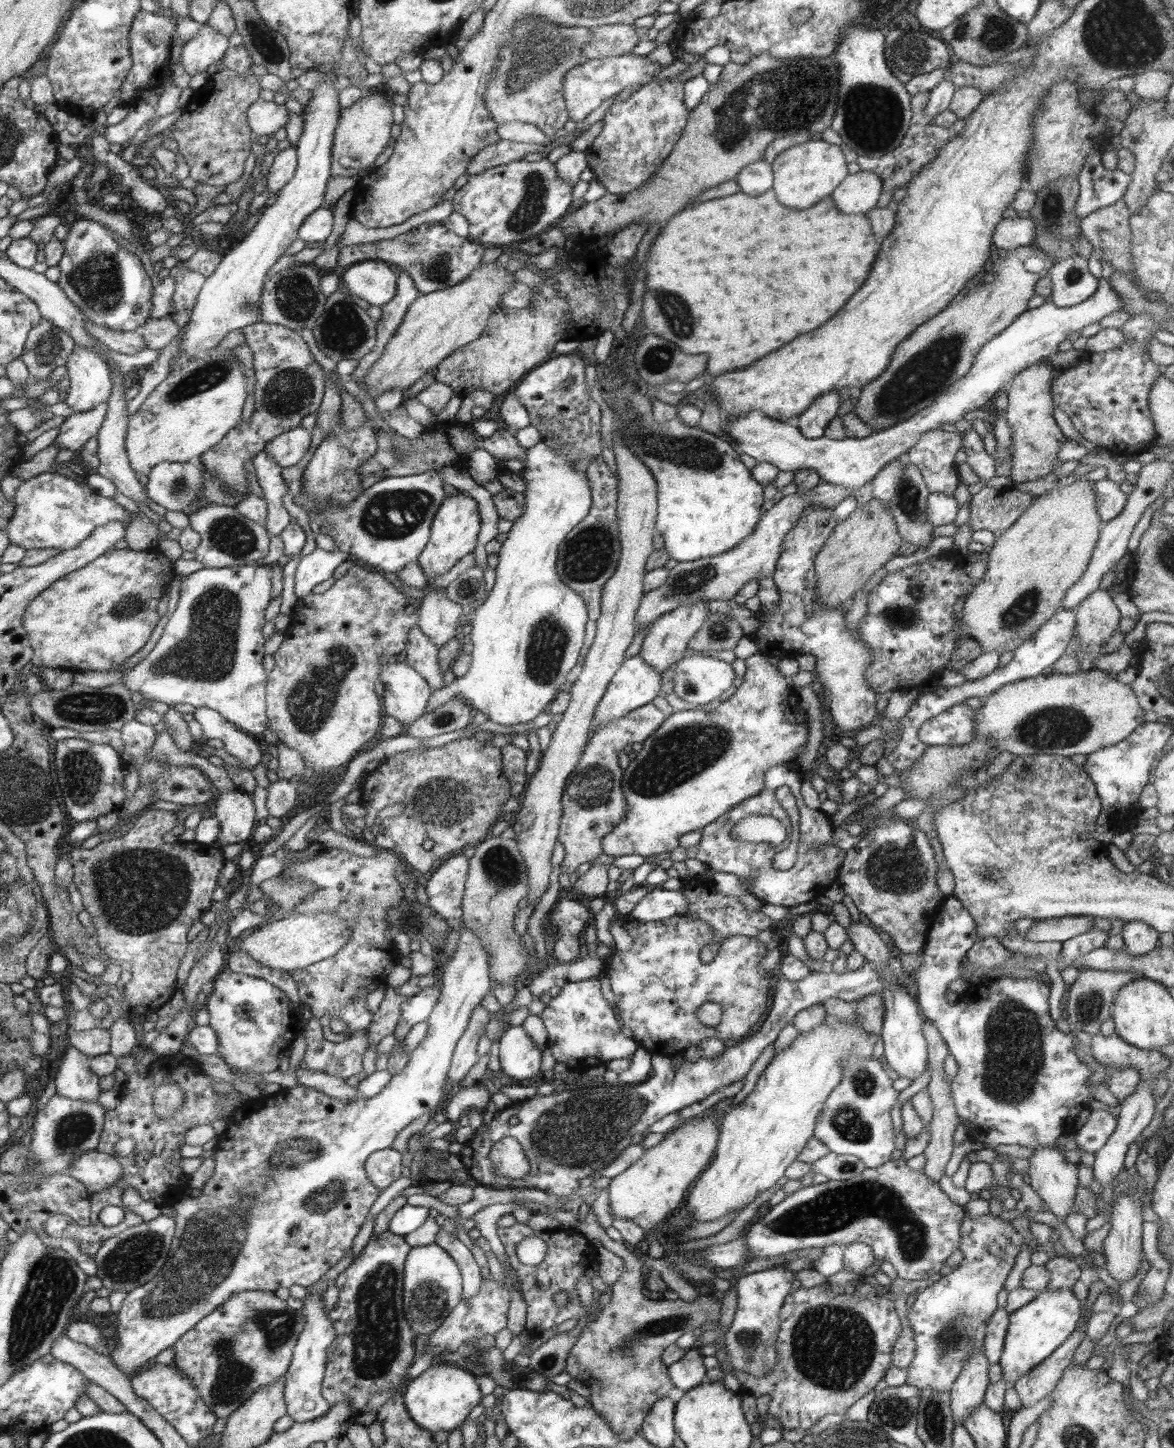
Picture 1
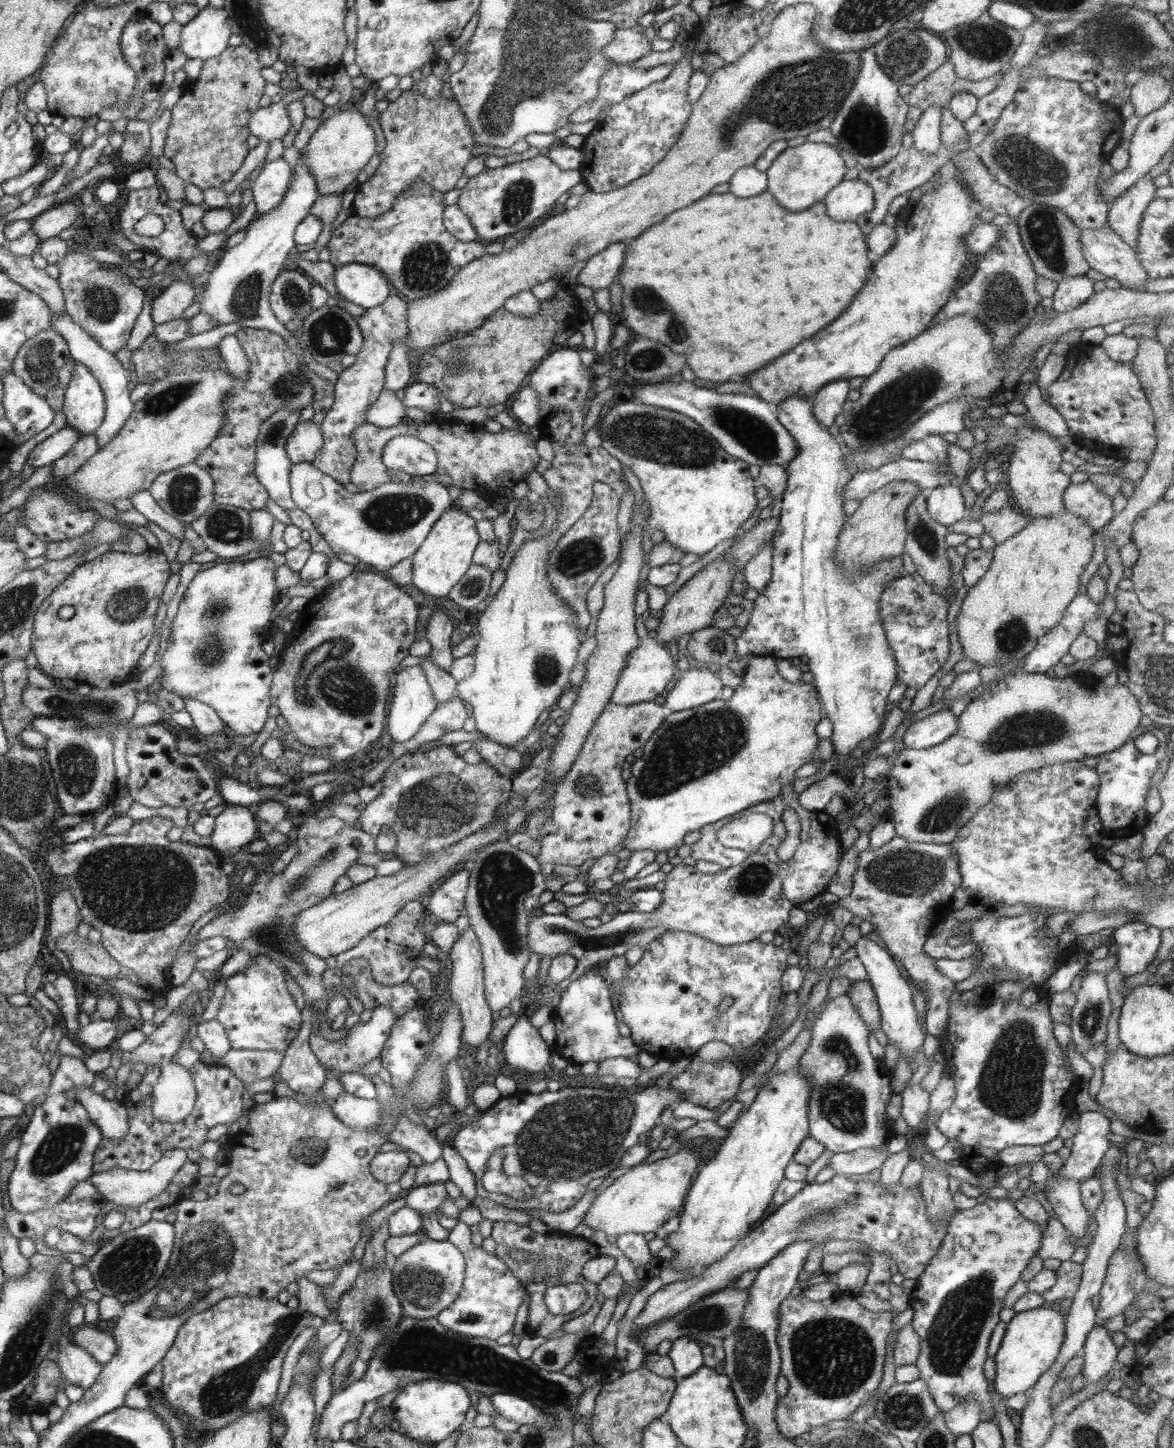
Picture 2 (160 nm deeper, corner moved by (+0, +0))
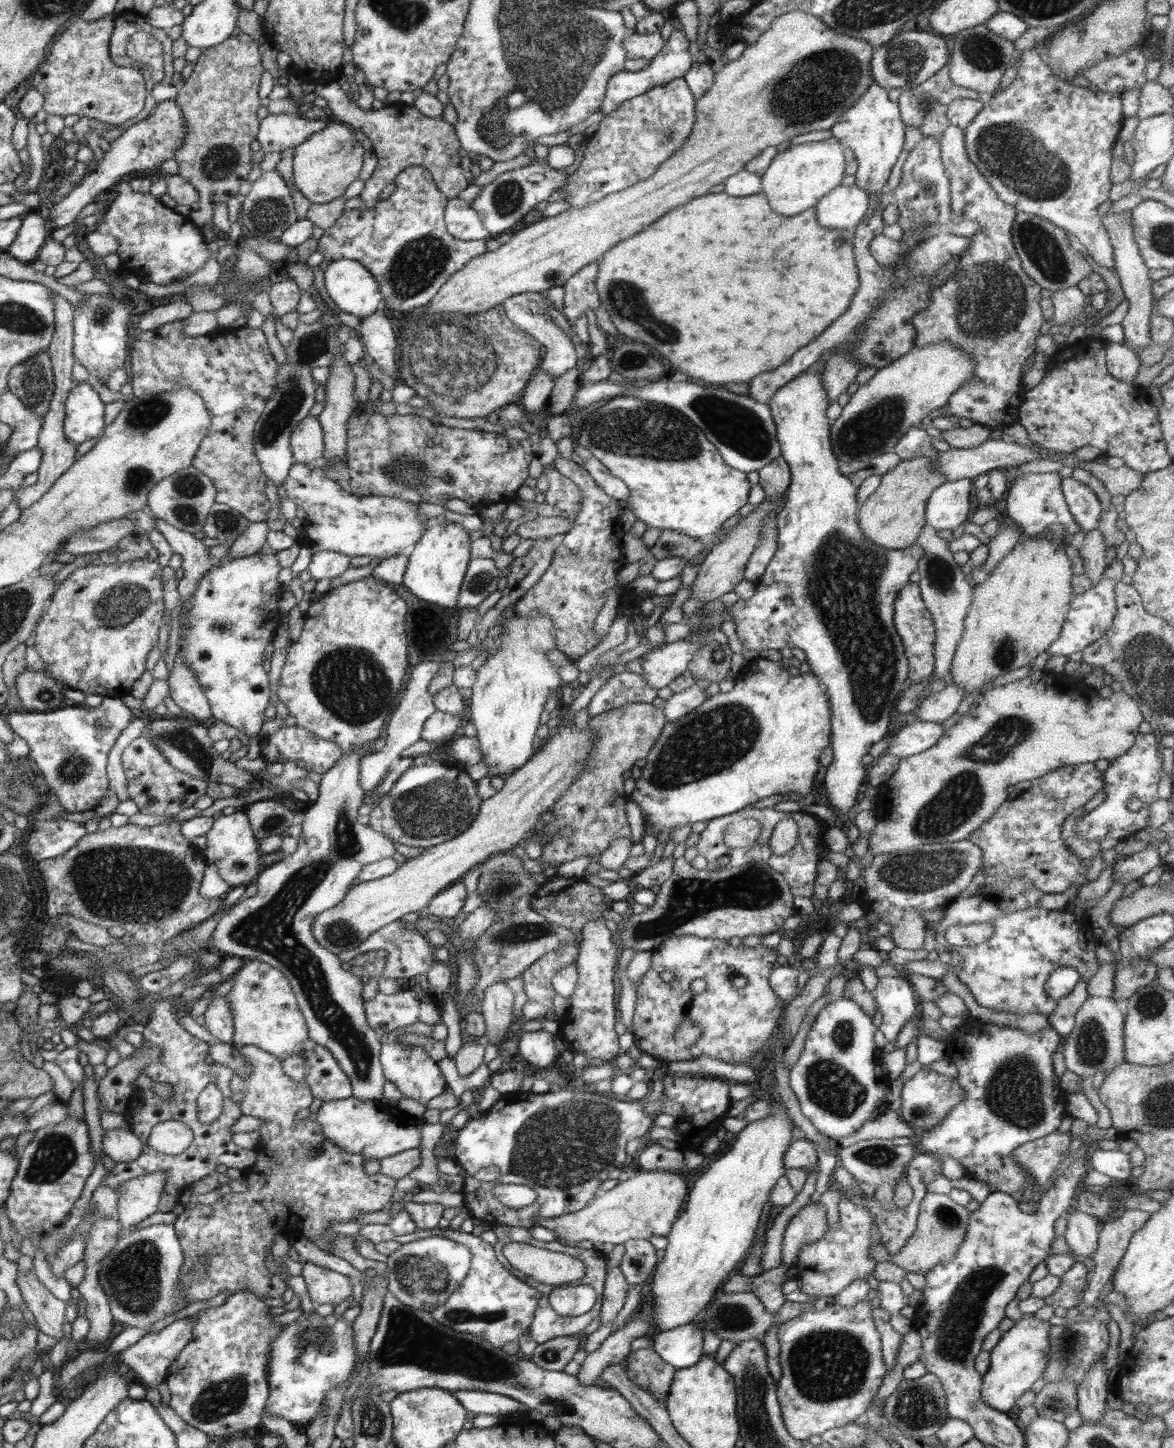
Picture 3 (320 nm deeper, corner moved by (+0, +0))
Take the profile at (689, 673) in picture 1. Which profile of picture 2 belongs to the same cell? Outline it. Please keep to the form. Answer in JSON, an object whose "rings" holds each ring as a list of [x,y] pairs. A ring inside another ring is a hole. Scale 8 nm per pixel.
{"rings":[[[706,666],[689,668],[687,671],[681,673],[681,677],[678,680],[673,681],[663,704],[672,713],[708,704],[708,702],[712,702],[721,696],[724,684],[719,677],[718,674],[712,673]]]}

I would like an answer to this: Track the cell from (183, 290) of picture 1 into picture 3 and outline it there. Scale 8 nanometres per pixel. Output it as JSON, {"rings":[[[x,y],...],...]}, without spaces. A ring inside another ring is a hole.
{"rings":[[[170,301],[142,314],[137,325],[140,332],[147,332],[159,329],[162,325],[170,324],[170,322],[174,322],[174,320],[182,321],[192,314],[192,306],[190,306],[187,301]]]}

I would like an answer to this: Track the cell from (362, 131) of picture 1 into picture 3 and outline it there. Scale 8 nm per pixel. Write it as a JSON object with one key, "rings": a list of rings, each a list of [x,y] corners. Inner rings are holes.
{"rings":[[[331,119],[320,132],[312,133],[306,142],[294,147],[294,186],[311,203],[324,204],[340,198],[354,180],[360,176],[364,148],[354,136],[350,126]]]}

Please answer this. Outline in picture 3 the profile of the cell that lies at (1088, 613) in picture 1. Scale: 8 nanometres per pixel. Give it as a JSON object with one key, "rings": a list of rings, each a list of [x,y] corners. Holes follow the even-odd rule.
{"rings":[[[1100,529],[1087,531],[1083,543],[1078,546],[1079,558],[1083,560],[1084,576],[1086,576],[1092,584],[1099,583],[1104,578],[1104,570],[1106,564],[1106,550],[1104,535]]]}

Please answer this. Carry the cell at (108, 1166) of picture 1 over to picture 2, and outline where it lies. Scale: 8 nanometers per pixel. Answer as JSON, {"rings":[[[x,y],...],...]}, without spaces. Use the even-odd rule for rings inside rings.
{"rings":[[[176,1146],[166,1148],[165,1153],[158,1162],[145,1171],[128,1170],[124,1168],[110,1168],[101,1170],[89,1178],[89,1181],[96,1186],[103,1196],[103,1200],[108,1206],[122,1206],[122,1208],[138,1208],[145,1202],[156,1198],[161,1192],[164,1192],[172,1178],[182,1168],[187,1159],[187,1147]]]}

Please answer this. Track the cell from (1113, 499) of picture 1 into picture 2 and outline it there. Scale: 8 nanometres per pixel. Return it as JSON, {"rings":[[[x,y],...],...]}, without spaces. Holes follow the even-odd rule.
{"rings":[[[1089,480],[1070,483],[1063,494],[1064,506],[1072,514],[1081,516],[1090,528],[1098,531],[1112,520],[1112,498],[1100,492]]]}

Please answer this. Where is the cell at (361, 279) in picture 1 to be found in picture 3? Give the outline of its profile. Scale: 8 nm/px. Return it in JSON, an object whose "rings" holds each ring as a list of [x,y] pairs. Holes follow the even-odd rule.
{"rings":[[[335,260],[324,271],[324,286],[328,296],[342,311],[342,314],[354,315],[359,319],[371,316],[386,309],[384,294],[378,280],[368,271],[363,263],[355,260]]]}

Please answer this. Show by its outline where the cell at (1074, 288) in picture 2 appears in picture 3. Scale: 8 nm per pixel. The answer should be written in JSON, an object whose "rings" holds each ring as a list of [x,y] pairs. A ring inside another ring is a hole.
{"rings":[[[1076,285],[1054,291],[1050,298],[1054,307],[1054,317],[1051,321],[1060,326],[1070,324],[1070,321],[1084,313],[1086,298],[1086,294],[1083,294]]]}

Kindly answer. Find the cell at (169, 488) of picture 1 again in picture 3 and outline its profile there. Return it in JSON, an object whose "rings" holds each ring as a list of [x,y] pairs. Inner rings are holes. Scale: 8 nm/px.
{"rings":[[[190,465],[187,469],[179,470],[170,477],[163,478],[147,497],[147,508],[151,516],[171,524],[178,530],[201,535],[211,506],[215,503],[217,490],[208,476]]]}

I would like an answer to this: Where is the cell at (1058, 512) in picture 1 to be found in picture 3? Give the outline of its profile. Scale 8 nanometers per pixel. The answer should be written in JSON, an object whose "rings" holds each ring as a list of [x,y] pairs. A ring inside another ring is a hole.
{"rings":[[[1046,534],[1036,538],[1023,538],[1001,559],[988,578],[975,587],[964,621],[965,631],[949,670],[952,682],[965,690],[964,696],[1007,672],[1029,665],[1038,654],[1042,654],[1058,640],[1074,596],[1072,561],[1068,559],[1065,551],[1070,544],[1069,539],[1067,535],[1051,537]]]}

